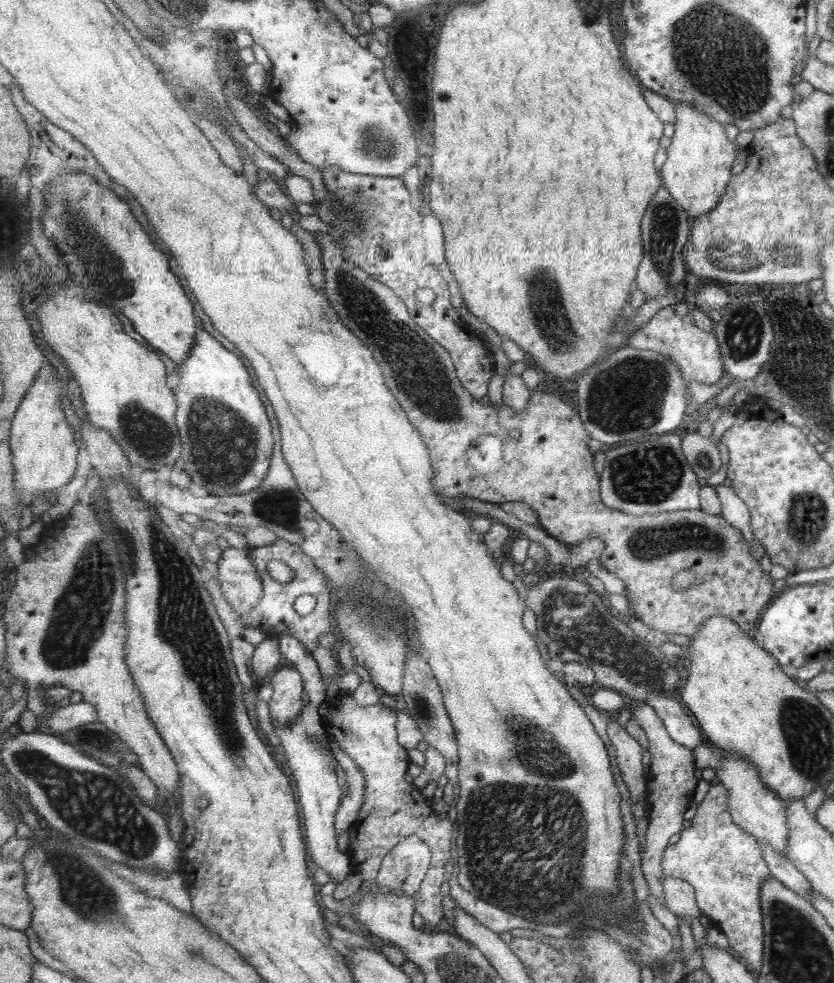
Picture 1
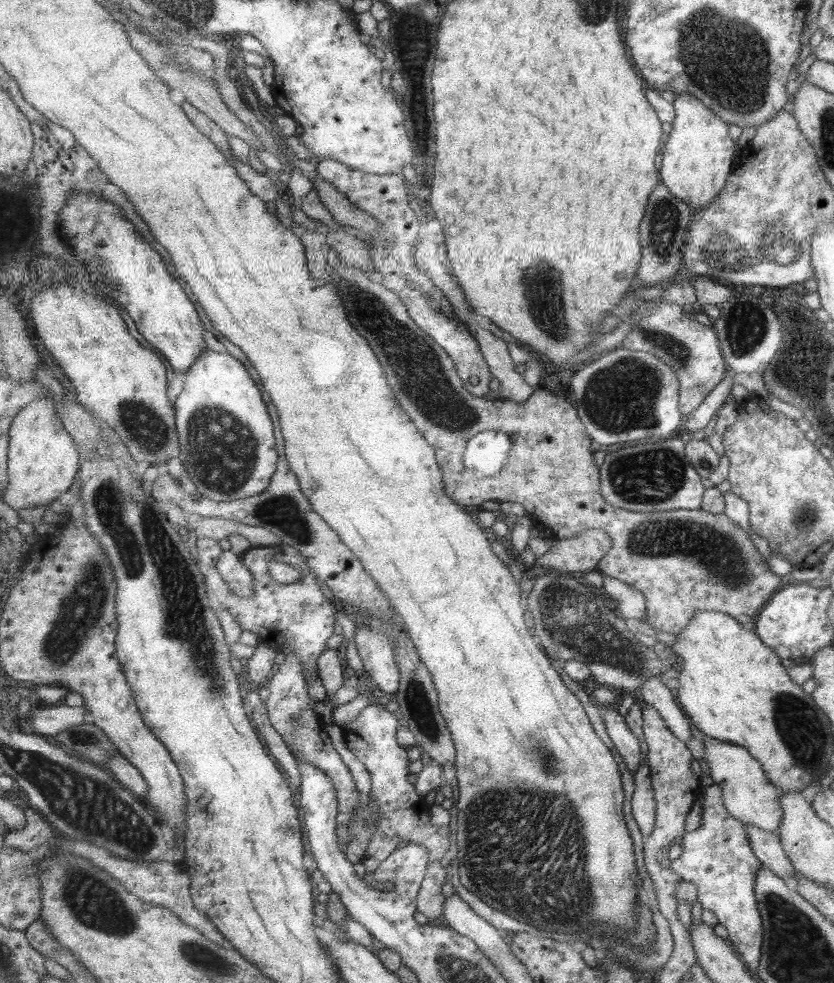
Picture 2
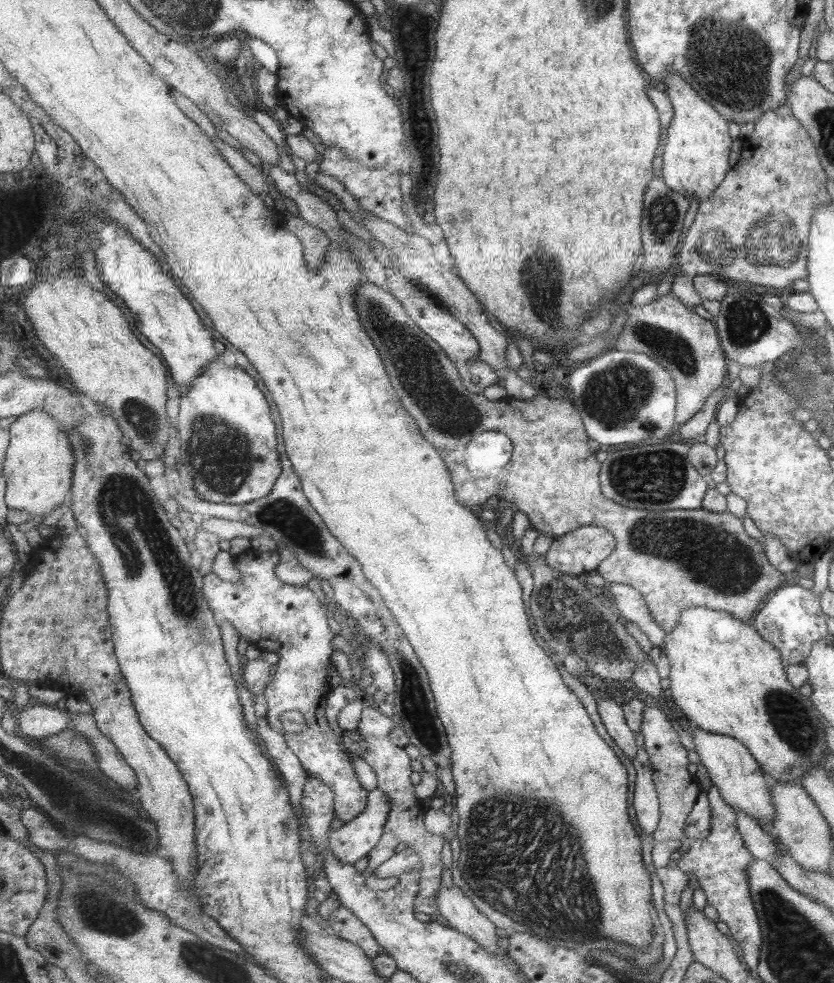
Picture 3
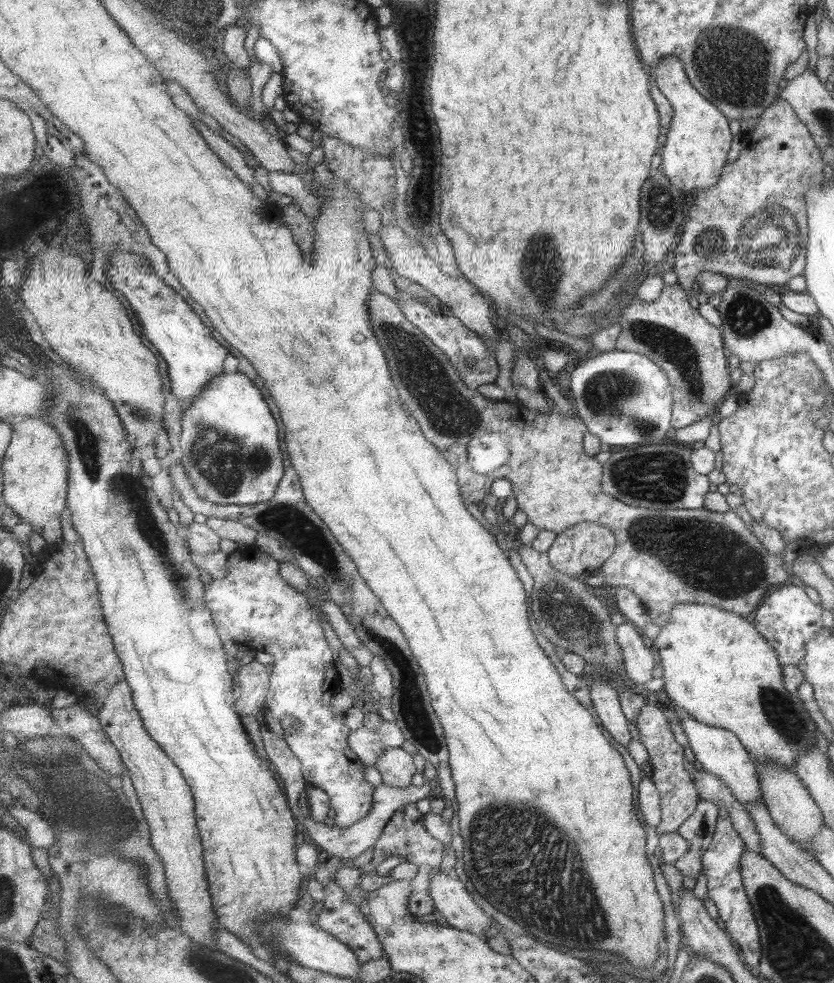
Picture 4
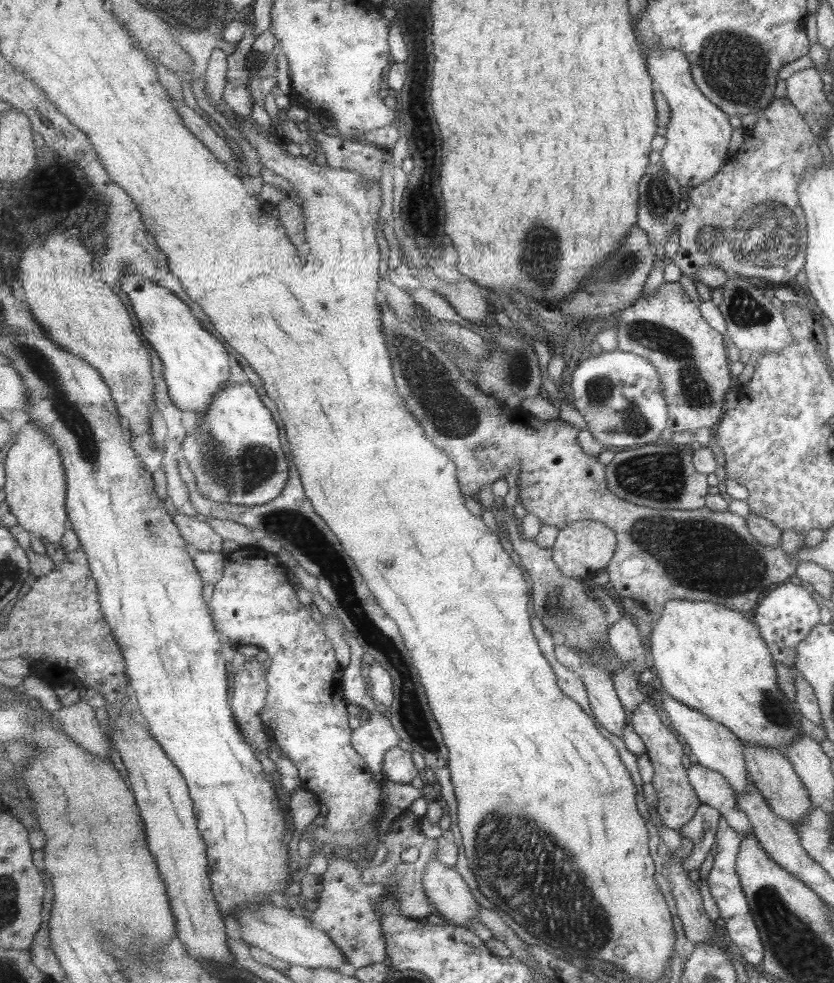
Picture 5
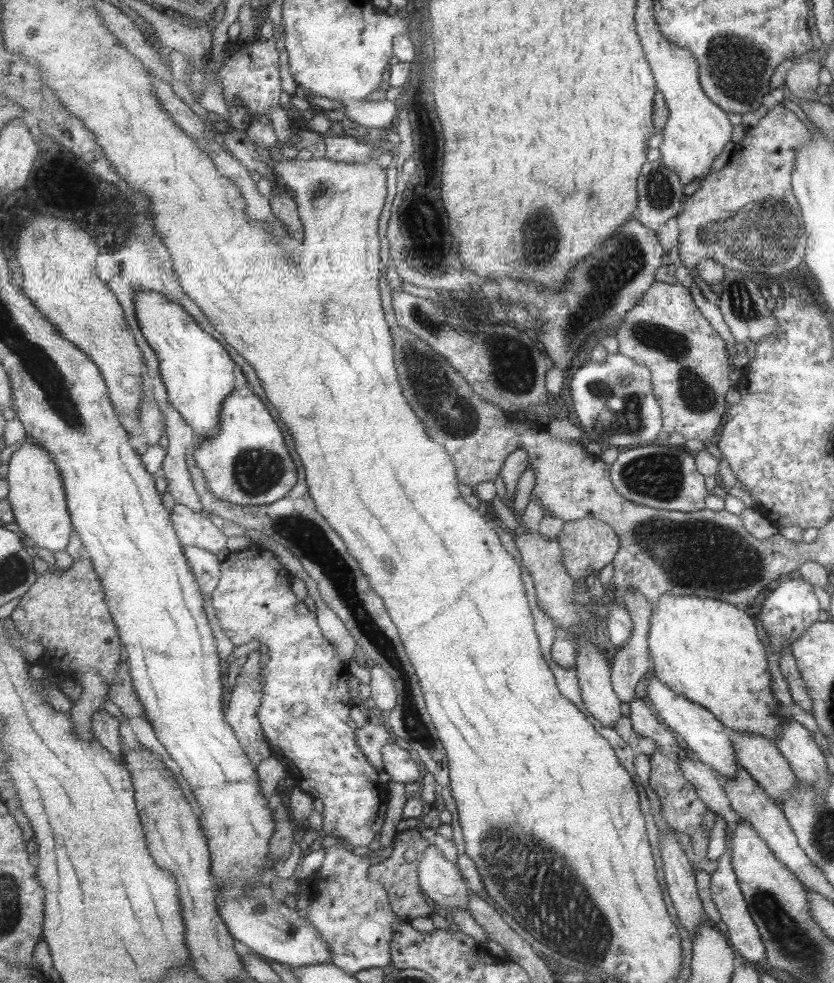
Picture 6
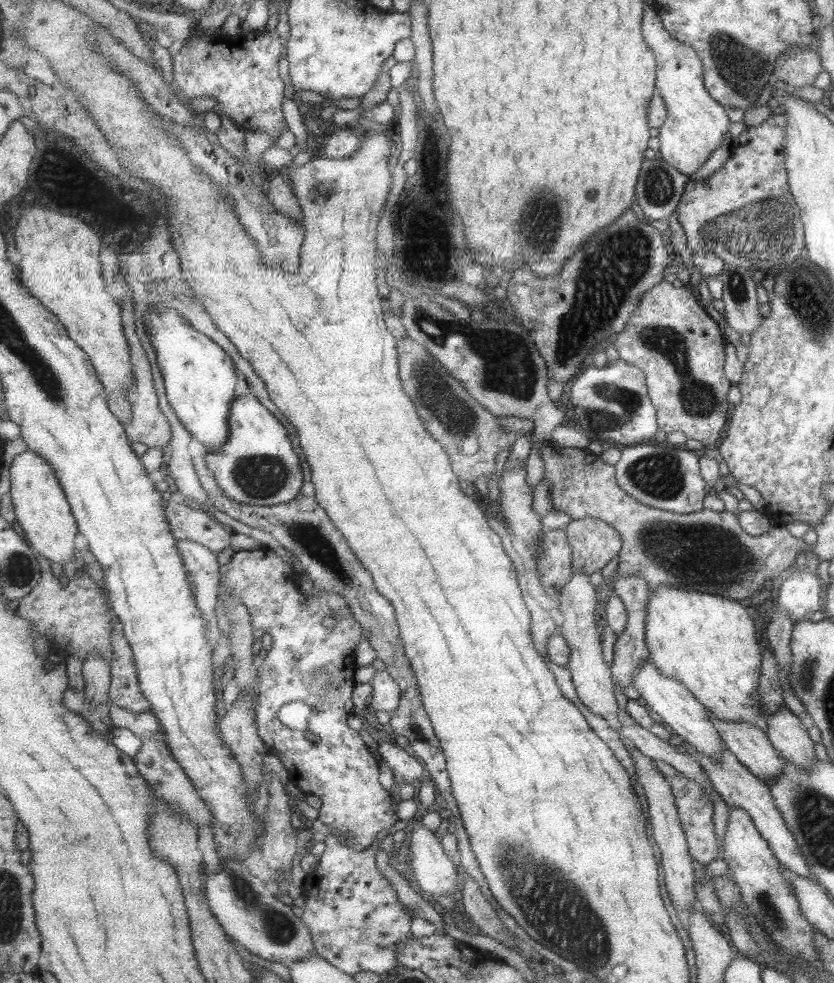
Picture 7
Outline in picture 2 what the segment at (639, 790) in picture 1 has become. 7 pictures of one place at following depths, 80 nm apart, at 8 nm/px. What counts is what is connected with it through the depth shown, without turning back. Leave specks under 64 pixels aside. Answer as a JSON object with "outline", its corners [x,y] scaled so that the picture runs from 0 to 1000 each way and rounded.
{"outline":[[[727,719],[723,725],[724,734],[731,751],[740,759],[746,774],[761,787],[763,791],[766,780],[770,778],[769,755],[766,755],[764,749],[759,748],[758,743],[754,742],[753,736],[751,734],[751,729],[745,728],[739,719]]]}

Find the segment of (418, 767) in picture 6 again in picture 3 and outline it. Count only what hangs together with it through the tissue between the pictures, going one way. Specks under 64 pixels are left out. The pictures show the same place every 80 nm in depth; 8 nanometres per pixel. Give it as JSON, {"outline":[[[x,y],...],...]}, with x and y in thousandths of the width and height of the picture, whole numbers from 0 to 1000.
{"outline":[[[447,717],[436,721],[429,737],[428,744],[435,750],[436,772],[452,786],[452,802],[464,808],[464,811],[469,811],[468,830],[462,837],[460,847],[452,861],[441,869],[441,881],[450,885],[480,864],[488,863],[500,866],[505,870],[508,882],[506,883],[505,905],[499,913],[498,924],[502,928],[516,931],[528,928],[525,909],[531,901],[529,891],[531,891],[531,885],[534,885],[531,882],[534,852],[518,847],[511,841],[511,829],[514,824],[507,820],[506,814],[501,814],[498,810],[498,799],[493,796],[493,787],[495,787],[495,781],[493,781],[494,769],[490,769],[486,762],[471,757],[471,753],[469,753],[469,745],[476,739],[477,731],[474,728],[464,728],[459,724],[454,724]]]}

